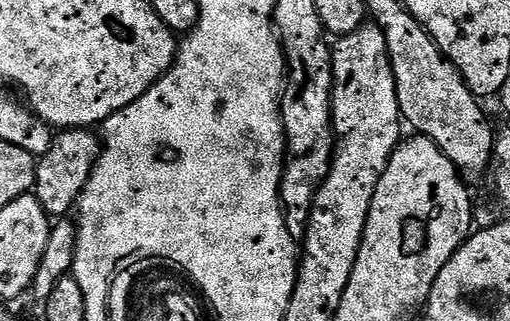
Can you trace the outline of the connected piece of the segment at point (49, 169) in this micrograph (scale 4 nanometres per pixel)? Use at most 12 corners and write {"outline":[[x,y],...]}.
{"outline":[[88,129],[61,130],[38,159],[34,194],[67,216],[102,150]]}

